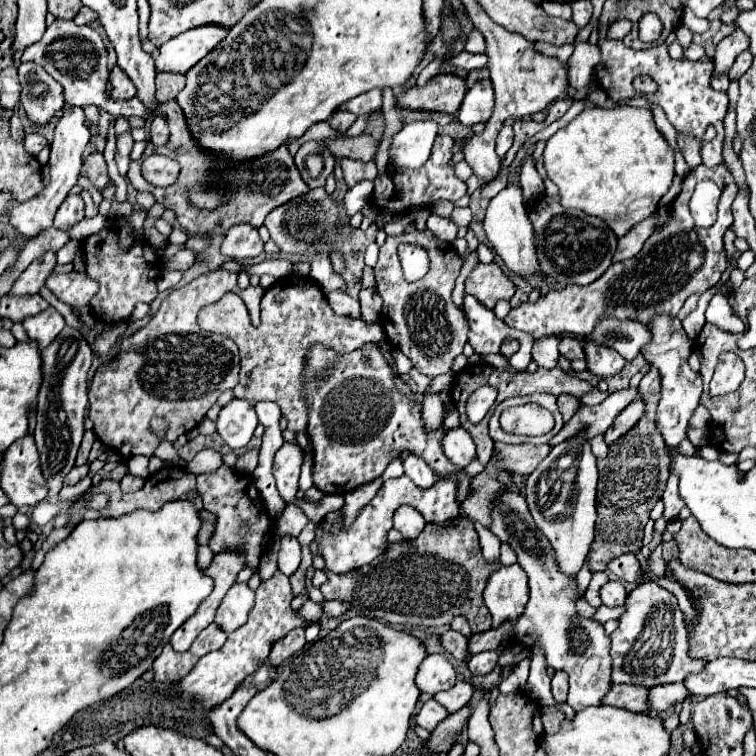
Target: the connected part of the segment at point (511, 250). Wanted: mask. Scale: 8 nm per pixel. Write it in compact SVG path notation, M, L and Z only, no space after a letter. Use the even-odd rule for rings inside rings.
M508 185L502 189L494 199L490 199L490 205L486 209L484 219L484 231L488 235L488 241L492 243L494 251L502 257L506 267L516 273L518 277L532 277L540 275L540 263L536 263L536 239L532 231L532 221L528 219L526 207L522 203L522 191L516 185Z

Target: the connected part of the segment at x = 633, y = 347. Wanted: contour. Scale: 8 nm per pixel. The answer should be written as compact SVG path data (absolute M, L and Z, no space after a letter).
M602 319L588 339L608 345L616 349L624 359L632 361L644 345L650 343L652 331L638 321L616 321L616 319Z

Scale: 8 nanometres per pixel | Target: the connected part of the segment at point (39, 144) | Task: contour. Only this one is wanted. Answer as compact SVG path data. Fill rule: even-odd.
M28 133L26 137L24 137L24 147L26 147L26 151L30 153L30 155L38 155L44 147L46 147L46 139L40 135L40 133Z

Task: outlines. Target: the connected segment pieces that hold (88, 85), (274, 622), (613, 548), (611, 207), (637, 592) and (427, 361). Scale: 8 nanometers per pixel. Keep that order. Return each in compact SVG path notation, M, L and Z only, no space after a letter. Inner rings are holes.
M56 19L52 25L48 25L44 37L24 51L22 61L36 61L38 65L42 65L64 87L64 99L70 105L96 105L98 109L104 109L114 117L120 115L138 115L144 119L148 117L140 99L136 97L112 99L106 95L108 51L98 31L92 29L90 25L78 27L74 21Z
M276 571L268 581L264 581L256 589L256 605L252 607L248 621L236 631L232 631L232 635L228 635L226 643L220 649L204 655L194 665L194 669L180 681L180 689L184 695L184 707L214 707L222 703L224 699L232 695L232 691L248 675L252 675L266 661L272 645L278 639L282 639L288 631L296 627L306 629L310 625L320 623L320 621L306 621L296 609L292 609L290 605L292 599L294 599L294 593L292 593L290 581L282 571Z
M650 365L650 371L642 377L640 395L648 403L644 417L622 435L616 443L610 445L610 453L604 461L598 461L598 497L596 497L596 509L598 509L598 521L596 521L596 539L590 547L590 571L606 571L608 563L616 555L624 553L636 553L642 549L642 537L644 537L644 525L650 519L650 511L656 505L656 501L662 497L666 489L666 481L670 477L668 471L668 449L654 425L656 415L656 403L660 399L660 373L656 367Z
M586 107L574 121L570 121L564 129L556 131L546 141L542 159L548 179L552 179L560 189L562 205L602 217L612 227L616 237L622 237L636 223L640 223L658 209L658 201L668 191L674 177L674 153L656 129L652 113L640 107Z
M642 583L628 593L626 613L618 619L618 629L610 635L612 639L612 683L634 683L644 687L678 683L684 681L686 675L694 675L704 669L706 659L688 657L688 631L684 613L678 607L678 599L660 587L658 583ZM640 637L642 637L642 653L640 653Z
M428 229L388 237L380 247L380 257L374 267L376 289L384 299L380 323L388 335L388 341L402 353L406 353L412 359L414 367L428 377L448 373L454 359L462 355L462 349L468 341L468 317L452 301L452 291L460 267L462 259L454 253L452 245L440 243L440 239L436 239L436 235L432 235L432 231ZM400 243L418 243L430 253L430 271L414 283L406 283L402 277L400 261L396 255Z

